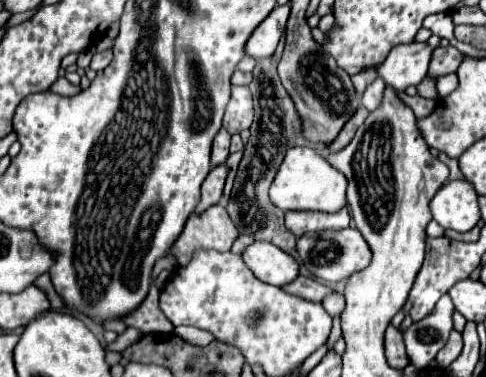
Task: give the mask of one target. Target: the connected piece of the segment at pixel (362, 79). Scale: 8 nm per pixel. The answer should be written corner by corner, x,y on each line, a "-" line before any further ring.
368,69
368,71
362,71
358,75
352,77
352,83
354,83
354,89
358,93
358,97
362,97
362,93
366,91
366,87
376,79
376,69

